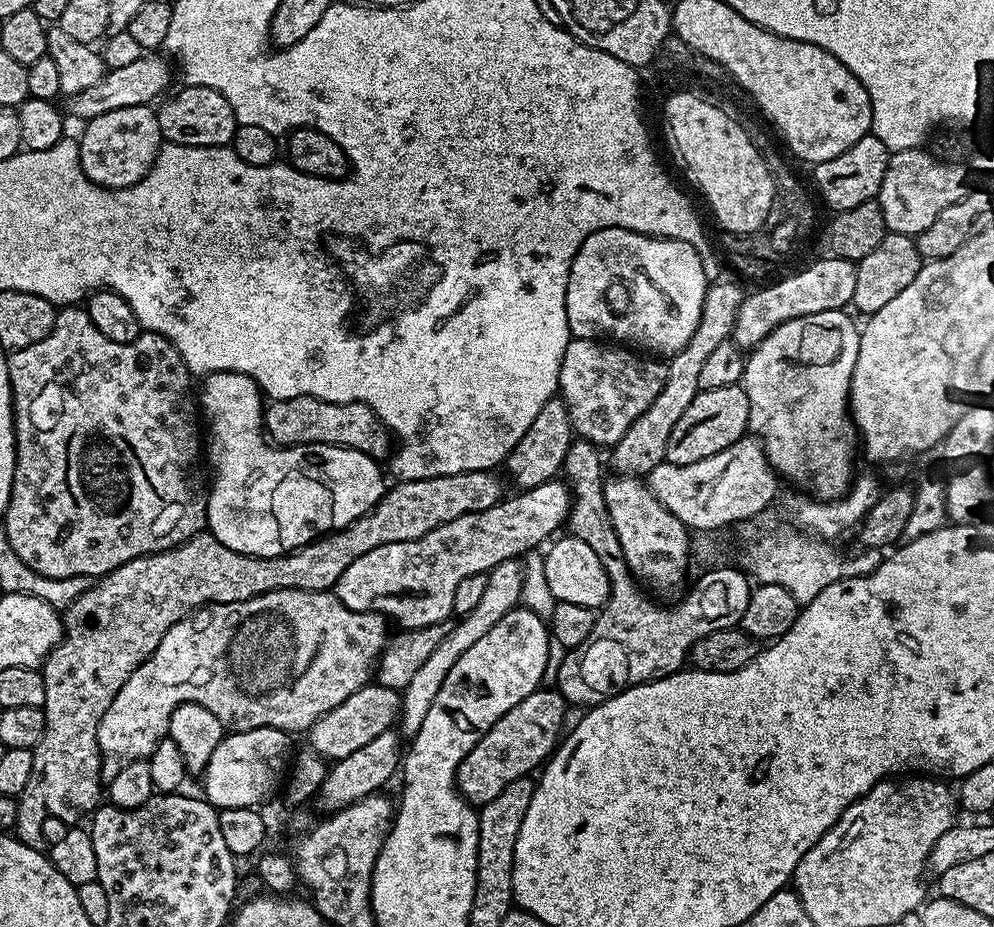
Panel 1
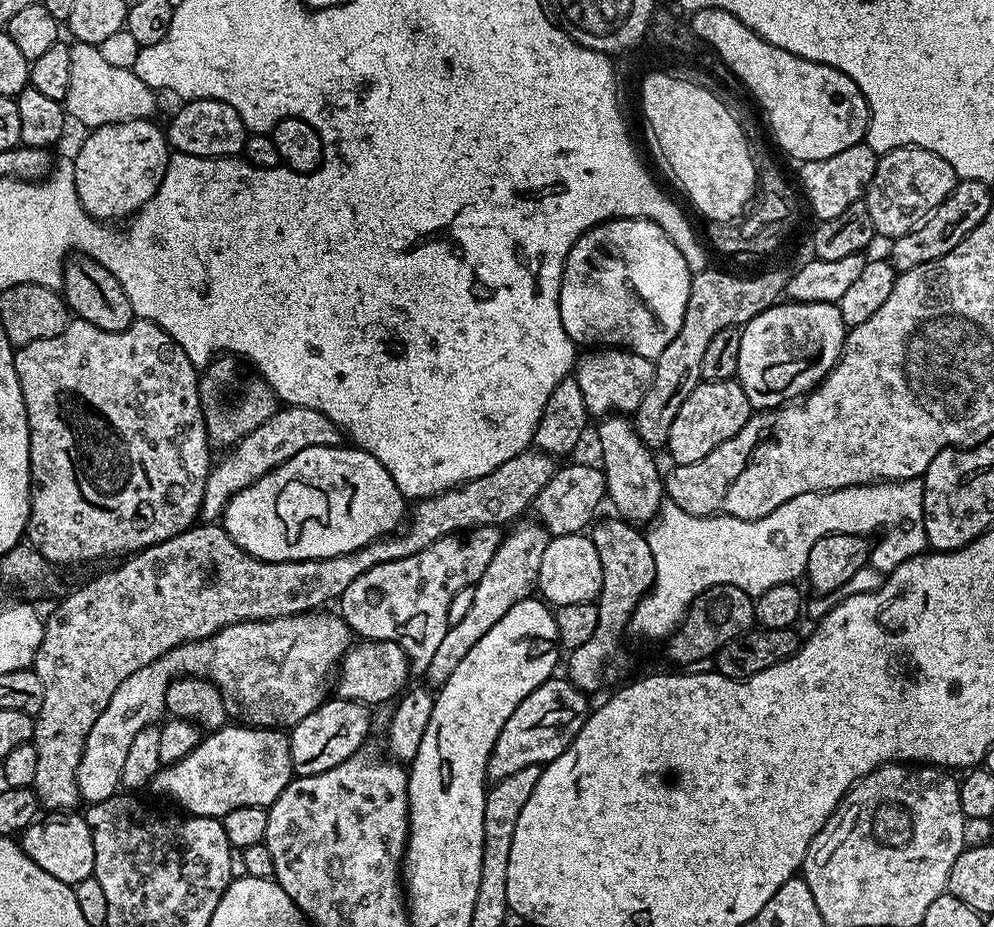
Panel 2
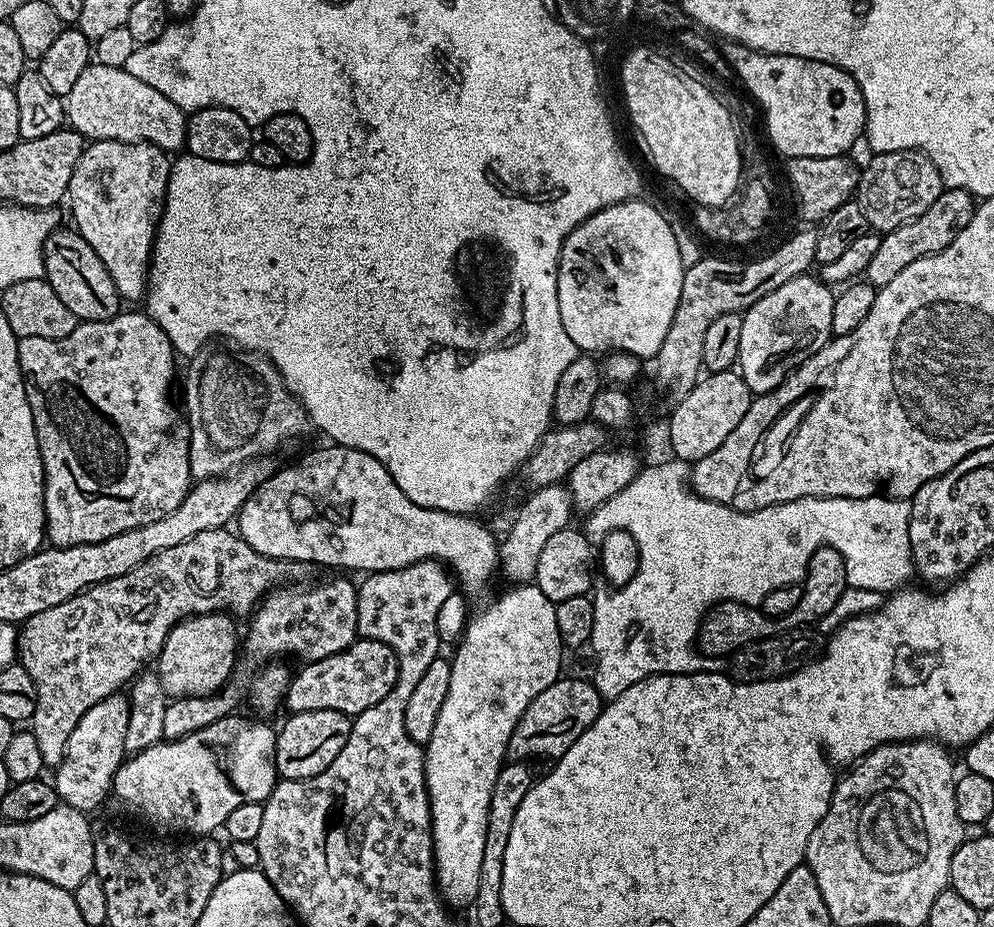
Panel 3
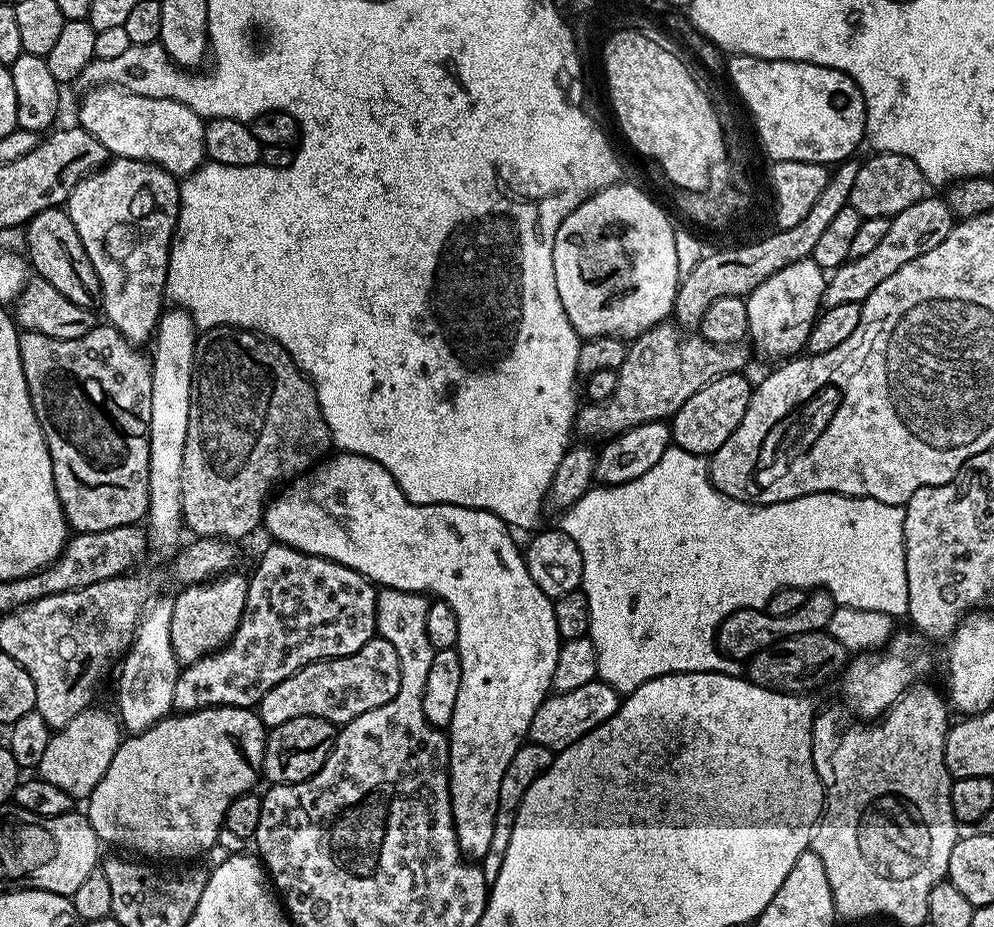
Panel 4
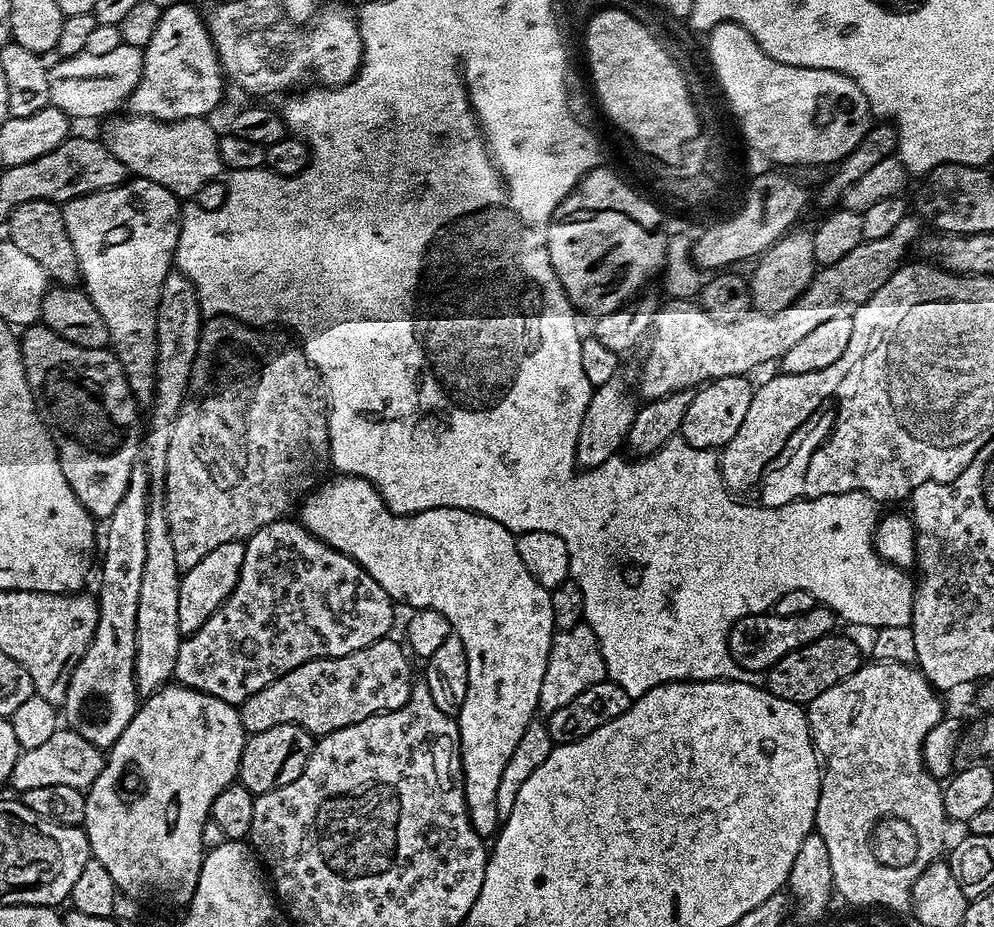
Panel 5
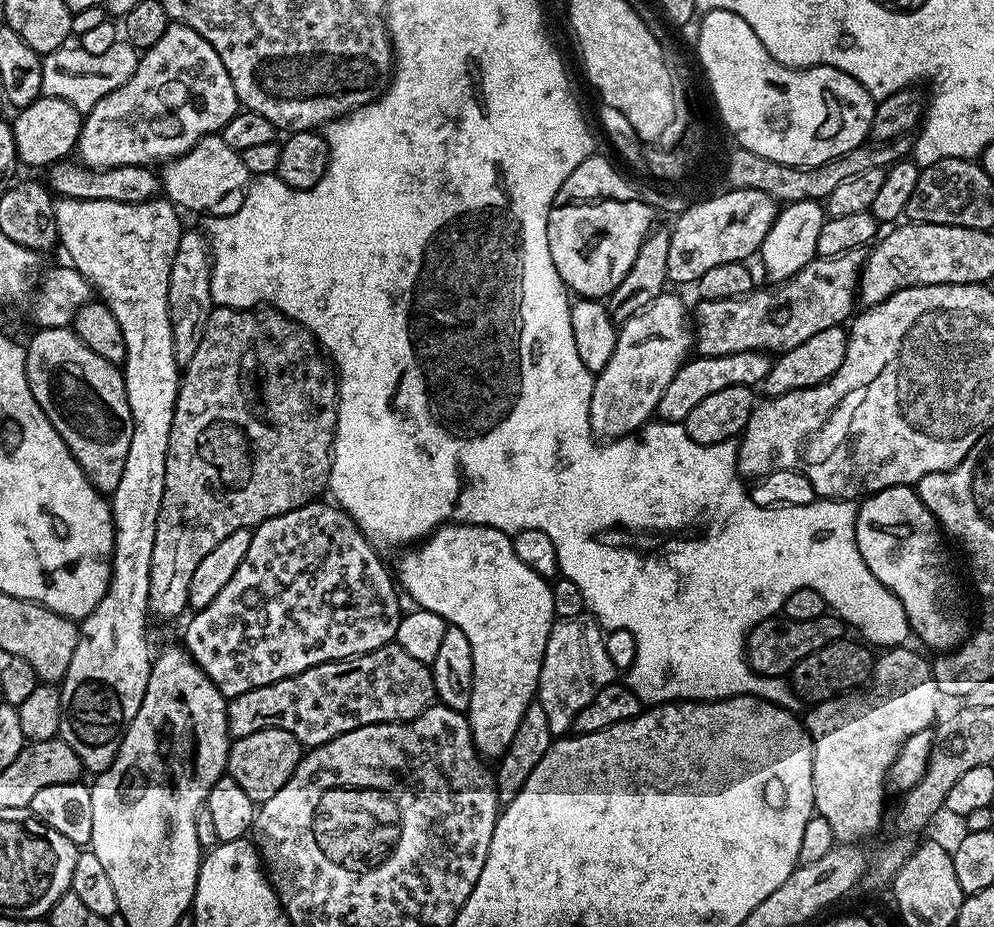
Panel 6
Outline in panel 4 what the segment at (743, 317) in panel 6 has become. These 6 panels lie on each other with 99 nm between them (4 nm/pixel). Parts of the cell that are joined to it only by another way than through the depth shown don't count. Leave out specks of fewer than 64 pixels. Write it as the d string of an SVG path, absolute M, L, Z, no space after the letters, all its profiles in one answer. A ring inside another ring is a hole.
M928 194L923 200L914 202L914 206L906 206L906 210L889 219L882 243L871 254L866 254L866 258L849 258L841 268L835 269L827 277L823 307L842 306L842 302L860 304L870 293L878 290L878 286L882 286L882 282L886 282L890 274L902 270L906 262L914 262L914 258L934 250L934 246L942 246L946 234L950 234L953 223L951 206L939 195L936 197ZM665 322L635 337L629 343L622 366L616 370L618 376L613 395L577 409L573 421L575 435L590 442L601 437L601 441L606 442L636 425L665 421L710 381L730 373L741 373L752 355L747 343L718 345L706 342L697 333L686 332L689 331L675 323Z

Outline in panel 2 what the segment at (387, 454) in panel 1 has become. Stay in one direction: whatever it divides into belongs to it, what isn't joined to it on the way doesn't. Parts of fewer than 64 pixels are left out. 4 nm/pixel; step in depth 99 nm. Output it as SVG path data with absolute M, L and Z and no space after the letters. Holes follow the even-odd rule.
M289 404L277 407L274 415L258 430L241 438L240 443L231 449L232 452L220 465L213 467L206 478L206 490L202 494L200 516L205 521L216 522L224 515L224 508L234 494L238 494L246 486L250 486L267 472L273 472L283 460L288 460L298 450L306 450L310 446L334 448L341 443L342 433L334 421L326 418L313 408Z

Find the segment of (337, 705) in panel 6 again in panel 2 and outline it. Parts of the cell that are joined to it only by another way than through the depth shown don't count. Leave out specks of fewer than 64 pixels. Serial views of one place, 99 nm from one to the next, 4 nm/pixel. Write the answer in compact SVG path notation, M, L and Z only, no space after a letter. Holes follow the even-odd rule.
M365 639L356 643L344 653L344 659L338 665L338 675L334 680L335 695L342 700L357 700L359 704L369 706L384 704L387 700L395 701L405 691L409 683L408 676L410 677L410 661L404 653L403 643L394 640Z

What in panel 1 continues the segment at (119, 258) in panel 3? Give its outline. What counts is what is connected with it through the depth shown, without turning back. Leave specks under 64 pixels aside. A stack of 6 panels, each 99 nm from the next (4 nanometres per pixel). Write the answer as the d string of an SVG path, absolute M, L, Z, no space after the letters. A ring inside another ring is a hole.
M139 104L138 106L122 106L118 110L110 110L106 114L98 114L83 125L84 133L78 136L80 146L80 165L86 178L99 188L129 188L152 169L152 163L162 147L160 134L160 117L155 107Z

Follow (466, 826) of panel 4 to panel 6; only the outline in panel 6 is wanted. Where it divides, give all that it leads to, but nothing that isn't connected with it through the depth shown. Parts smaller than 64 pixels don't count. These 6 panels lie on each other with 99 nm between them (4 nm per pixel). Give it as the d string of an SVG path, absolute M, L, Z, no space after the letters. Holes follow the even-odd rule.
M442 524L431 536L419 541L415 546L409 547L405 552L408 553L400 560L398 584L403 591L405 588L412 595L413 601L411 603L438 614L448 625L462 630L462 634L466 634L466 638L470 638L470 654L474 654L474 690L470 694L470 706L466 713L468 725L472 731L474 746L481 757L489 758L488 756L493 756L493 758L499 758L503 756L504 751L508 749L510 742L514 739L514 734L518 730L518 722L522 722L522 714L526 714L526 710L536 700L536 687L540 681L542 658L546 654L546 642L550 638L552 625L557 619L554 610L554 598L552 597L552 585L545 577L534 574L534 570L530 570L530 566L526 566L526 562L522 562L522 558L518 558L518 554L514 554L512 536L509 533L490 526L482 526L481 524Z

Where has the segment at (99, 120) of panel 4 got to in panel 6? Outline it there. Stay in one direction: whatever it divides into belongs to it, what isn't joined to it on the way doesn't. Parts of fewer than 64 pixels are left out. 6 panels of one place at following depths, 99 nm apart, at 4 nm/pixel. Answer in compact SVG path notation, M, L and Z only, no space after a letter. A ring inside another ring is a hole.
M218 134L203 136L186 155L167 161L163 168L164 172L159 173L163 195L180 210L189 208L192 212L204 212L207 208L222 203L236 191L239 193L247 189L250 183L250 174L240 153L226 146L226 142Z

